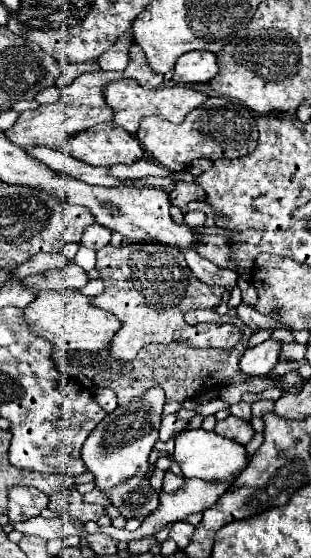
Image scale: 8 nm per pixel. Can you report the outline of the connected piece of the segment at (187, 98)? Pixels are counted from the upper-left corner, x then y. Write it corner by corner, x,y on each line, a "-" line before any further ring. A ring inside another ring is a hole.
119,79
119,81
111,81
103,87
103,97
105,103
113,109
113,119
111,125
113,127
121,127
127,133
135,135
137,131
137,121
141,121
143,117
149,115
161,115
171,123
181,123
189,111
193,111
195,107
199,107
207,95
203,95
201,91
195,91
191,87
185,85
173,85
173,87
161,87
161,89
145,89
139,87
133,79

